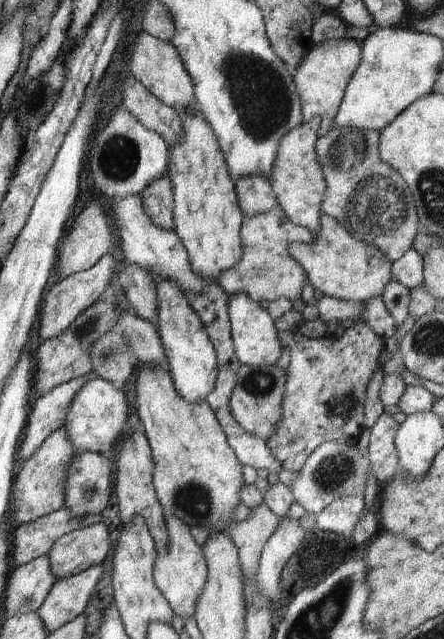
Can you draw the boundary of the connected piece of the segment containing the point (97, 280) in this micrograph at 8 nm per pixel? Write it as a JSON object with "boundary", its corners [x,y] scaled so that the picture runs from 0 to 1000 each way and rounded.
{"boundary":[[[248,396],[234,397],[203,421],[171,426],[142,437],[124,435],[110,446],[90,477],[86,499],[88,535],[131,527],[189,485],[223,471],[221,465],[248,448],[261,408]]]}

